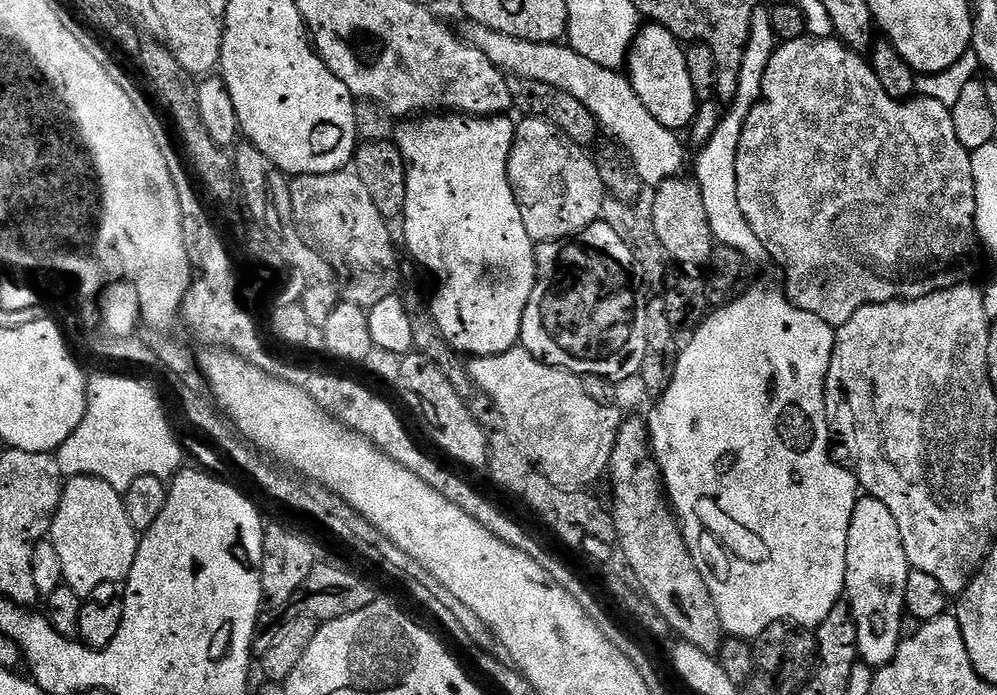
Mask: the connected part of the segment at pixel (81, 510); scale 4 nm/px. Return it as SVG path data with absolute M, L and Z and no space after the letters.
M73 476L65 483L56 517L52 520L50 539L54 550L58 550L58 559L62 561L64 584L81 598L91 598L94 590L127 581L140 545L136 527L126 514L122 493L114 490L114 486L110 486L110 482L106 482L100 476Z

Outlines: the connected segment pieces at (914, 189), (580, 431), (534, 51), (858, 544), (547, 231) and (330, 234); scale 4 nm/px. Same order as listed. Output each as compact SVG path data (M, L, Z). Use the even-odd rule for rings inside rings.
M801 38L799 40L786 40L777 47L776 53L770 58L770 66L766 66L766 78L762 82L762 94L759 102L750 110L750 118L746 118L746 126L742 130L742 142L738 142L738 206L742 206L742 214L746 214L746 222L750 222L750 230L758 234L758 242L766 246L769 257L778 267L784 271L784 276L788 279L786 283L786 295L796 308L800 308L806 314L814 314L814 318L822 318L831 328L838 329L862 306L871 304L885 304L891 300L917 300L926 298L926 294L934 294L938 290L953 288L954 285L967 281L972 272L972 267L976 264L976 244L978 248L978 237L976 235L976 187L974 186L974 170L972 169L972 153L968 152L962 142L958 142L958 134L954 134L954 118L952 109L942 106L942 102L934 102L934 98L909 98L905 101L890 98L886 90L882 90L882 82L874 74L871 63L861 53L852 51L846 47L841 40L835 38Z
M523 346L506 350L493 356L474 356L467 361L468 373L474 382L489 396L492 404L504 418L504 426L516 437L520 447L542 469L551 484L569 490L584 490L608 471L608 463L614 454L614 442L618 442L618 430L622 423L622 412L616 406L602 406L590 398L584 389L584 381L575 372L543 364L526 351Z
M468 22L465 25L462 39L466 43L474 45L478 50L482 50L482 54L486 54L486 58L490 58L490 62L494 62L494 66L501 72L523 80L546 82L546 86L558 86L558 90L566 90L566 94L574 94L574 98L578 98L578 102L582 102L582 106L586 106L586 110L590 110L590 114L594 114L601 129L605 133L609 132L612 135L609 137L615 143L622 145L630 154L630 158L634 158L638 178L642 178L645 186L661 184L685 171L683 169L684 148L680 145L679 138L676 137L679 135L673 129L662 126L662 122L658 122L658 118L654 118L654 114L650 114L650 110L646 110L646 106L642 106L642 98L638 98L631 79L623 71L598 66L598 62L590 62L590 58L582 58L564 42L554 44L526 42L522 38L510 38L510 34L498 34L498 30L490 30L481 24Z
M863 495L855 504L850 530L847 531L846 564L845 595L855 616L855 624L858 626L857 655L863 663L873 668L884 667L893 660L902 639L901 618L906 614L904 606L906 582L909 580L912 567L906 558L905 547L902 546L902 536L894 514L891 514L890 510L873 496Z
M533 116L521 119L508 155L508 181L516 195L526 234L536 244L574 238L604 215L606 193L596 161L558 126Z
M345 170L297 176L291 181L291 185L292 215L297 225L310 237L311 243L332 263L337 277L343 281L343 299L367 310L382 302L382 298L393 295L400 284L400 260L396 257L396 244L388 229L391 228L389 221L378 214L378 206L374 206L374 198L370 198L370 190L366 190L362 178L358 178L355 171Z

